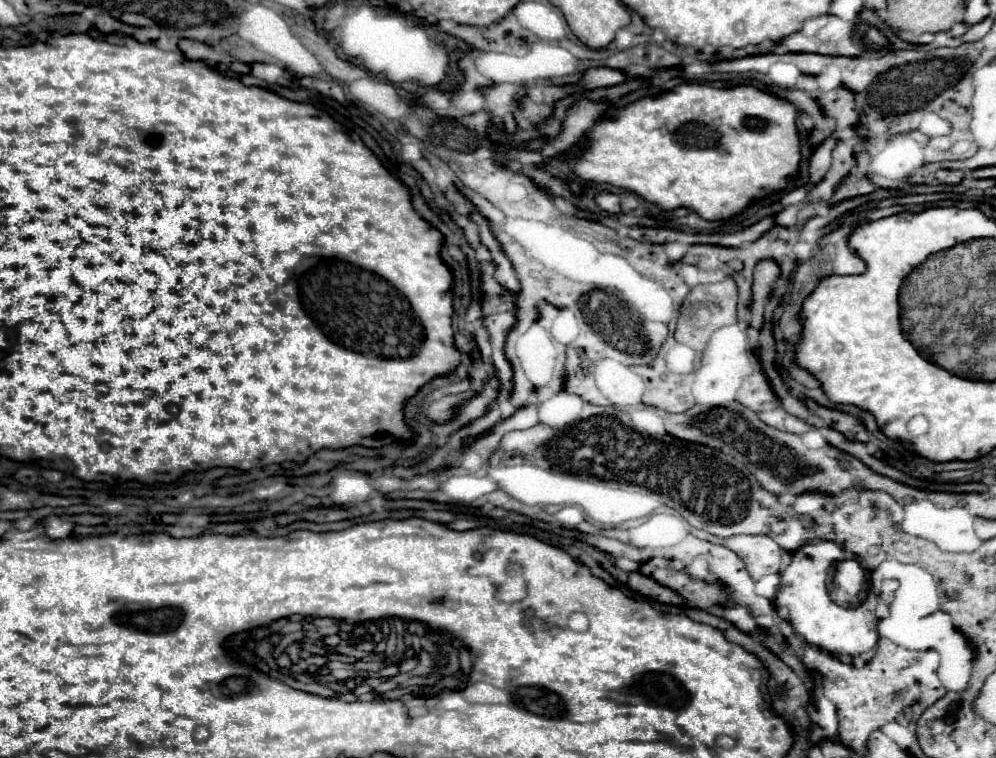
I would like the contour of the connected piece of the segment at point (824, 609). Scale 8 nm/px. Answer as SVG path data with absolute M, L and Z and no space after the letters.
M820 541L816 545L800 547L792 563L780 573L782 589L776 597L778 607L786 607L790 613L790 623L794 631L804 637L810 645L832 653L832 655L860 655L870 651L878 643L878 617L876 617L876 595L868 593L864 607L838 607L826 589L826 573L832 563L844 561L844 549L834 541Z

